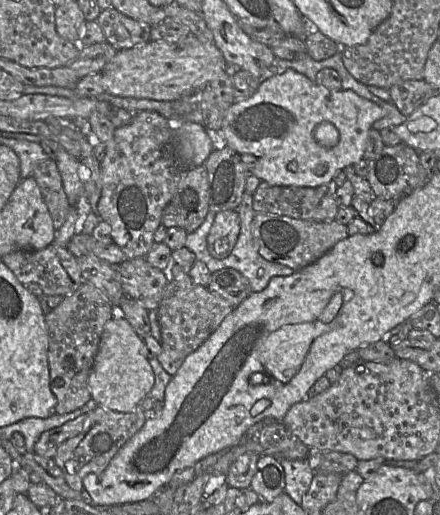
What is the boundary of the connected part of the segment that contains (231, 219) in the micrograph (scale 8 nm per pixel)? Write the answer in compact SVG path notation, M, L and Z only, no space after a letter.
M237 210L216 213L207 237L209 253L216 259L227 258L240 233L240 217Z

